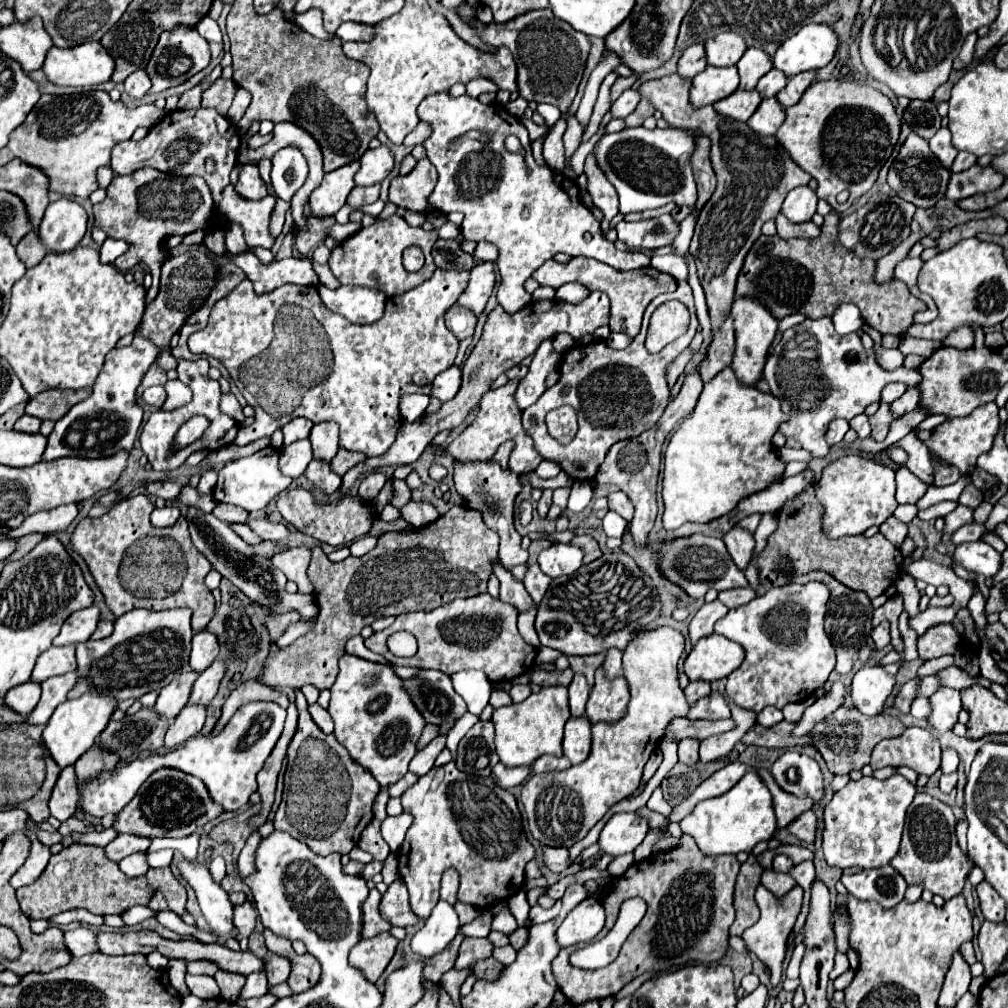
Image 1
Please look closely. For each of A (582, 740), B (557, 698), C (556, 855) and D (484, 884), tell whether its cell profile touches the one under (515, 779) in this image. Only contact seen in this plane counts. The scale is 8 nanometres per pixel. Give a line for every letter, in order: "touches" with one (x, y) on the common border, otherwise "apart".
A: apart
B: touches (513, 767)
C: apart
D: touches (497, 785)

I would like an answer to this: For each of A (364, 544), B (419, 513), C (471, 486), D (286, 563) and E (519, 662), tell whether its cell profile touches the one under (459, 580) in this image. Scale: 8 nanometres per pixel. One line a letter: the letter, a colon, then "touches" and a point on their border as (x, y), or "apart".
A: touches (367, 551)
B: touches (429, 523)
C: touches (488, 527)
D: touches (307, 573)
E: touches (442, 604)

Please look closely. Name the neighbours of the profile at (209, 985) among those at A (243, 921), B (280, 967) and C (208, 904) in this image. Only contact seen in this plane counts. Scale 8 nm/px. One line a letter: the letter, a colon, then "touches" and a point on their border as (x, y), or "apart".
A: apart
B: apart
C: apart

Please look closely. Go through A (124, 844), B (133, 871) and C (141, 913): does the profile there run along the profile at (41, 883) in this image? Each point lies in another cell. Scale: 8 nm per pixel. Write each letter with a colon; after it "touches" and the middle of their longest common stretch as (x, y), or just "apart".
A: touches (107, 857)
B: touches (127, 875)
C: touches (133, 906)

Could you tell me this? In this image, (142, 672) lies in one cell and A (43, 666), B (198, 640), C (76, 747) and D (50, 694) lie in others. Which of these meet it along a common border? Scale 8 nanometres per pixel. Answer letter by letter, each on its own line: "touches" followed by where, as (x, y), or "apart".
A: touches (75, 658)
B: touches (190, 649)
C: touches (93, 694)
D: touches (73, 685)

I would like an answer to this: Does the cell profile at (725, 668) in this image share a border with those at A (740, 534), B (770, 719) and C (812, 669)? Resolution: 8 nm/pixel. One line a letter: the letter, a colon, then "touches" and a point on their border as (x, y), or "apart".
A: apart
B: apart
C: touches (736, 643)

